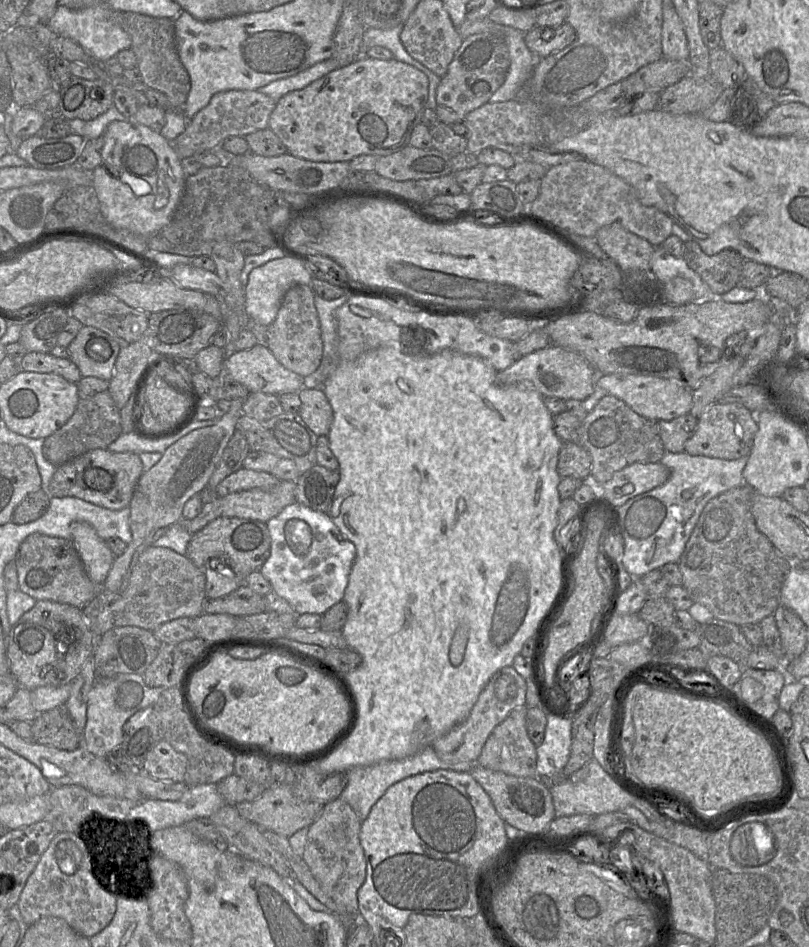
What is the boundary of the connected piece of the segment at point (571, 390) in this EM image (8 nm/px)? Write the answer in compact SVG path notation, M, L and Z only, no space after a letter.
M550 344L519 357L510 367L497 372L496 381L502 386L516 385L534 388L543 397L583 401L594 392L593 372L594 367L580 353Z

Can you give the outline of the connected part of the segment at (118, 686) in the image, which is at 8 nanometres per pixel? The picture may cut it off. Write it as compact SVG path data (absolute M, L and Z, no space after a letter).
M120 673L112 678L99 678L87 695L86 724L82 733L82 747L96 757L106 758L107 754L121 747L123 741L123 726L137 711L152 706L164 688L149 687L141 674Z

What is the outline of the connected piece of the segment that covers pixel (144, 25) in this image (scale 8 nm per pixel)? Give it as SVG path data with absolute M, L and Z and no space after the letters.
M114 11L113 21L131 37L131 50L137 57L137 68L142 75L143 83L165 94L172 106L181 109L187 100L191 82L178 54L174 19Z

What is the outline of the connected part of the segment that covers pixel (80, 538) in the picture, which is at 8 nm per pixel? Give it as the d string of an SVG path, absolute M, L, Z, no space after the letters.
M73 521L69 529L85 572L92 582L102 586L114 562L114 554L89 523Z

